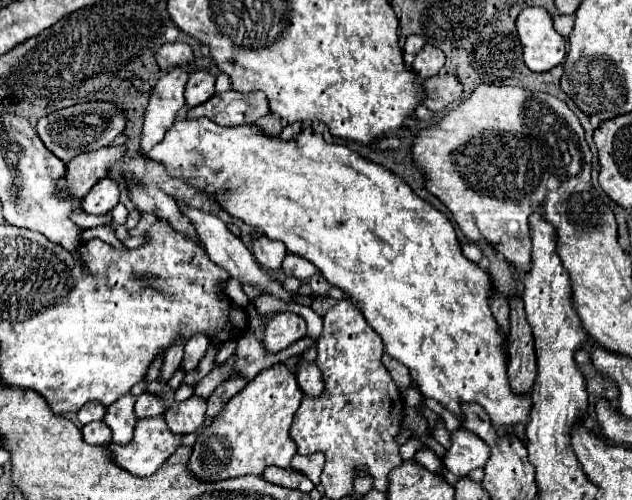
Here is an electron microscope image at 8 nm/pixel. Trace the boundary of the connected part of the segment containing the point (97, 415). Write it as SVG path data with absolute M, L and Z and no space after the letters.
M90 401L78 411L78 421L82 425L92 423L92 421L102 421L104 417L106 417L106 407L102 403L98 403L98 401Z

